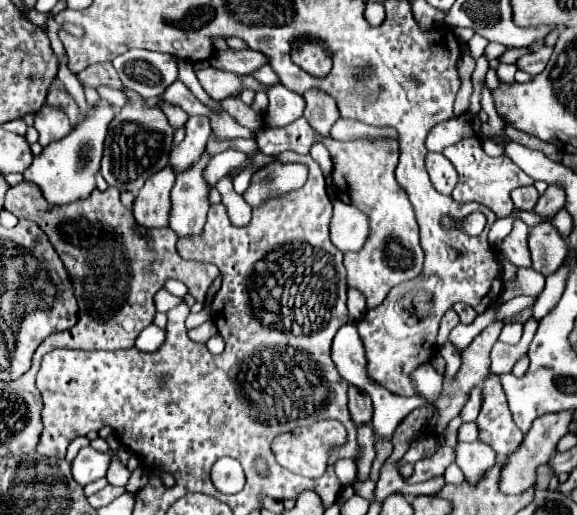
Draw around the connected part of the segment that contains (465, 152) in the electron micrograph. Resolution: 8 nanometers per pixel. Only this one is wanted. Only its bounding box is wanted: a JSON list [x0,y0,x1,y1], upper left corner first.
[442,136,534,218]

